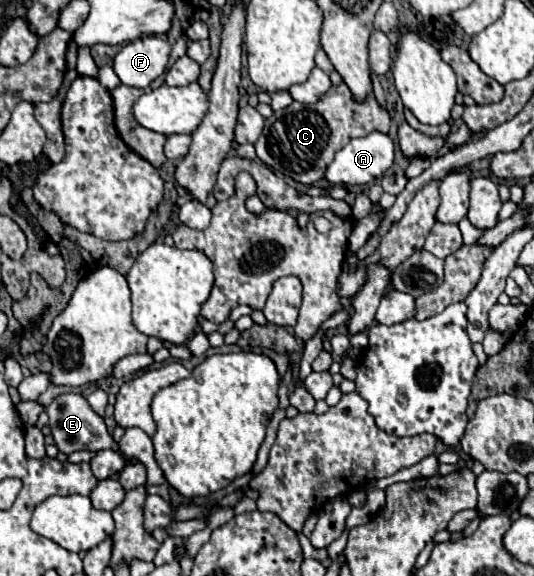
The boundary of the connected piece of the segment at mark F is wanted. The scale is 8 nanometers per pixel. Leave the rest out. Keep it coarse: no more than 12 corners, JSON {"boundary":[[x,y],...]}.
{"boundary":[[159,36],[127,42],[113,70],[121,84],[147,88],[169,62]]}

